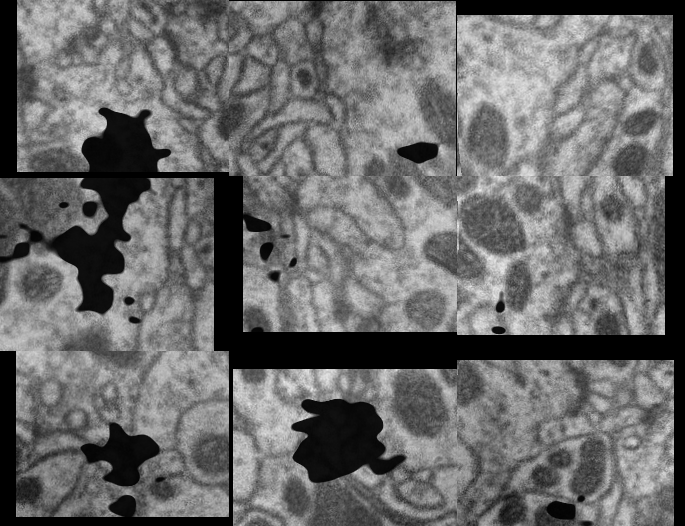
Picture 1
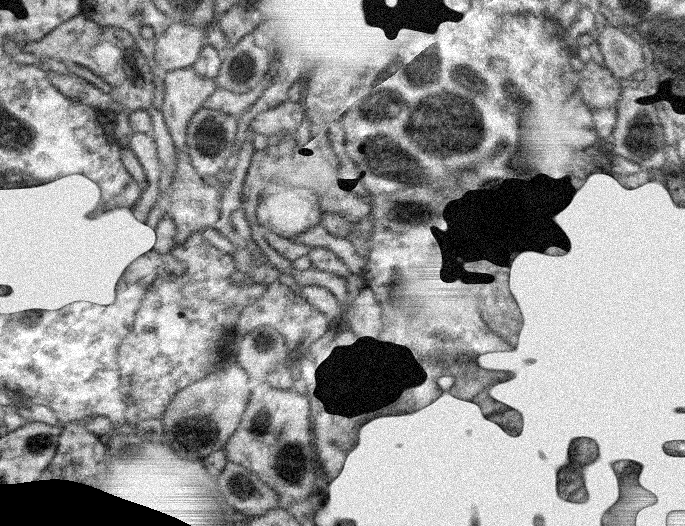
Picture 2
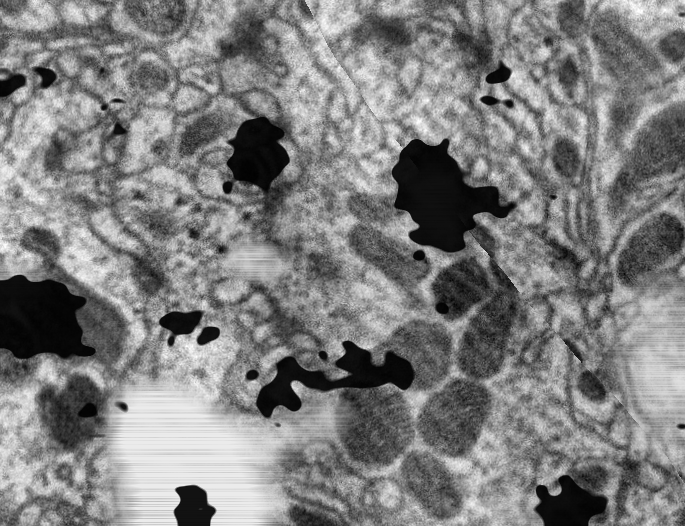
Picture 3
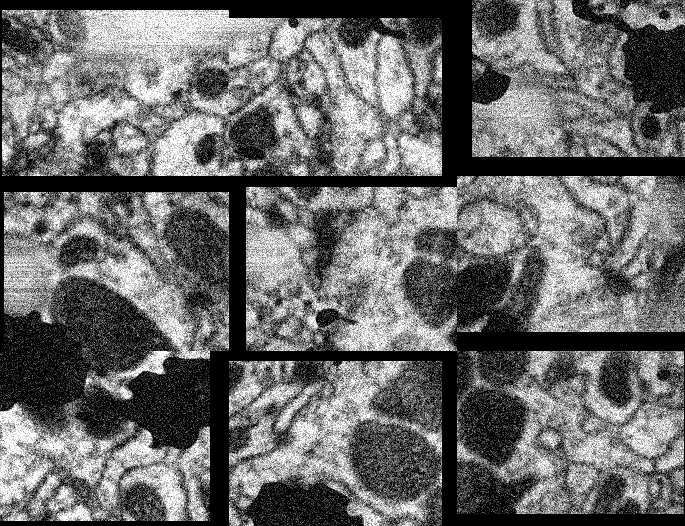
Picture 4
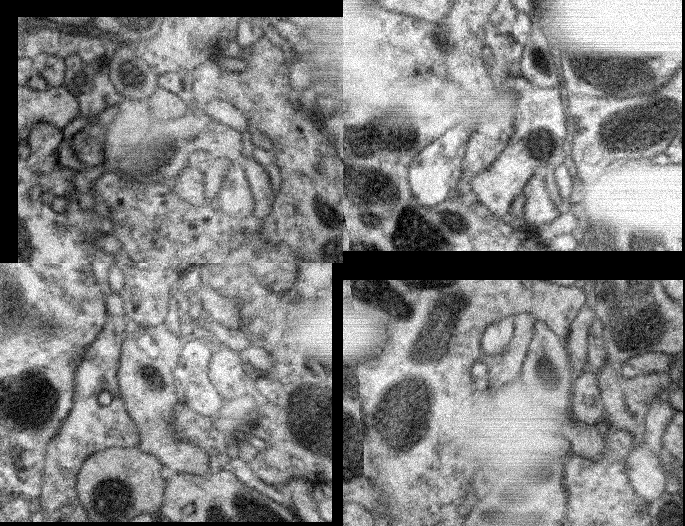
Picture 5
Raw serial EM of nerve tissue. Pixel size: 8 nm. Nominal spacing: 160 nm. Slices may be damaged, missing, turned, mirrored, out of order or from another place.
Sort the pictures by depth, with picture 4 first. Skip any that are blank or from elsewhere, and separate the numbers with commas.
4, 3, 5, 1, 2

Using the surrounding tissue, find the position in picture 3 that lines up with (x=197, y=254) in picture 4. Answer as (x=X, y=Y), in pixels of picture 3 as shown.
(x=152, y=231)

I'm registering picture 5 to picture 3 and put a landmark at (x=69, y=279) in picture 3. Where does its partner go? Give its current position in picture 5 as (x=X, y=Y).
(x=19, y=267)

